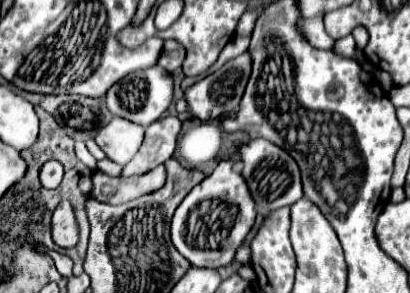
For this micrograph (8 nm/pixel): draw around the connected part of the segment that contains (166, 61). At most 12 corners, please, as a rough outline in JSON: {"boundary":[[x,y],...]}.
{"boundary":[[165,41],[159,65],[165,71],[179,69],[185,51],[175,41]]}

